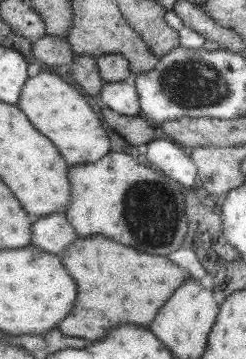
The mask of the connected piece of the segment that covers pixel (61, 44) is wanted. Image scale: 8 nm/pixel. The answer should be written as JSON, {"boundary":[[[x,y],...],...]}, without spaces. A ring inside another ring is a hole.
{"boundary":[[[44,35],[31,44],[34,61],[40,65],[70,64],[75,57],[65,38]]]}

